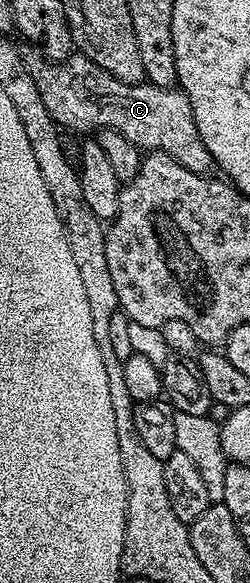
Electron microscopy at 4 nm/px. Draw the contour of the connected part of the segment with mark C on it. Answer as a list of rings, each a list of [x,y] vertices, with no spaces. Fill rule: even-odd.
[[[29,42],[19,43],[18,53],[24,66],[28,66],[28,74],[32,74],[32,82],[36,82],[36,90],[40,90],[40,98],[44,98],[44,106],[48,106],[48,114],[63,129],[83,134],[111,128],[124,134],[138,149],[168,154],[193,172],[206,174],[215,167],[181,88],[161,88],[149,82],[125,84],[86,56],[71,54],[67,60],[49,60]]]

